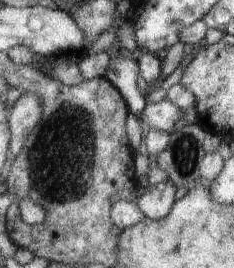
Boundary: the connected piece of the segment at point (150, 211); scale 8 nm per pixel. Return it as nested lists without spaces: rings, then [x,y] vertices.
[[[160,182],[154,186],[148,186],[145,192],[135,200],[140,212],[150,220],[162,220],[176,201],[176,190],[170,182]]]

